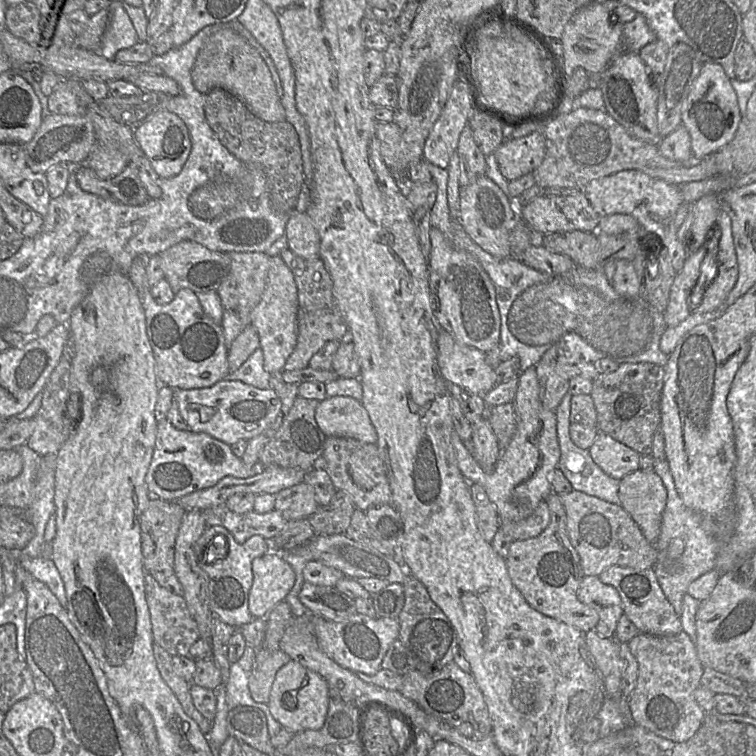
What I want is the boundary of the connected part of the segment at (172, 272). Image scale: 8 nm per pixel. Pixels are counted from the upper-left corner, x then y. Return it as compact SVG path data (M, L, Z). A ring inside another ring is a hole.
M190 240L181 241L161 252L161 268L173 292L187 288L195 293L217 291L230 269L230 252L212 251Z

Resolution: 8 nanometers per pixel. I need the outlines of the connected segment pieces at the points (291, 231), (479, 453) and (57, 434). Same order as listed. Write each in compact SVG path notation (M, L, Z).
M292 211L285 234L288 248L304 259L320 258L320 239L307 212Z
M486 417L471 424L471 454L485 472L491 472L501 453L495 434Z
M40 413L34 417L34 420L35 428L27 441L27 445L40 456L57 453L68 439L69 433L64 433L56 428Z

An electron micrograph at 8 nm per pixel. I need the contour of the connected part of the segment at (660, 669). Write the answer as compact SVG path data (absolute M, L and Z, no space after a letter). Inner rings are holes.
M680 631L668 636L639 633L628 647L638 664L636 685L628 698L632 723L672 742L686 742L701 727L706 714L694 698L704 669L695 644Z

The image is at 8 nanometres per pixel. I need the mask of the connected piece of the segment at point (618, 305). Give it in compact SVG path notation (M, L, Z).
M429 162L427 167L437 185L436 201L430 211L432 227L439 229L456 248L472 254L495 286L496 302L501 317L500 362L516 356L520 360L520 372L523 372L529 367L536 366L551 345L558 344L561 346L561 353L592 363L609 358L618 364L650 362L661 367L666 365L669 355L664 354L659 347L661 336L667 329L663 312L648 303L641 295L630 297L617 293L601 269L587 269L576 265L568 274L550 275L528 267L513 257L494 257L477 245L462 225L452 218L447 201L447 168L443 169Z

